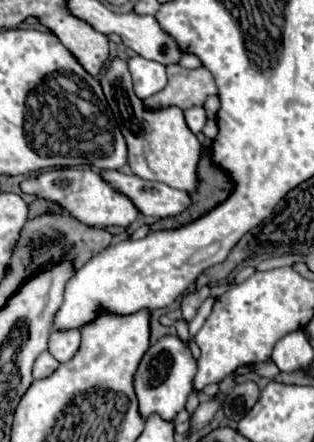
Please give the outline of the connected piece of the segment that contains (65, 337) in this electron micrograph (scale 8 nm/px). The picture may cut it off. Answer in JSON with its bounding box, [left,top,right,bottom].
[49,330,81,362]

